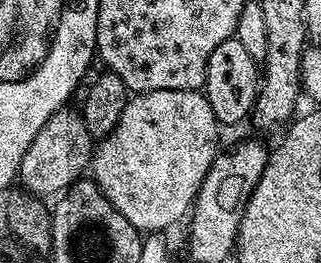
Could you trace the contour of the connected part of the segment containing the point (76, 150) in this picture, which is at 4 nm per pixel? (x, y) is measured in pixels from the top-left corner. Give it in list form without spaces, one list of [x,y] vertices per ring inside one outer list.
[[[64,106],[33,138],[33,146],[25,150],[25,158],[19,163],[18,183],[22,191],[40,198],[58,197],[88,171],[93,155],[93,137],[85,126],[82,115],[71,106]]]

